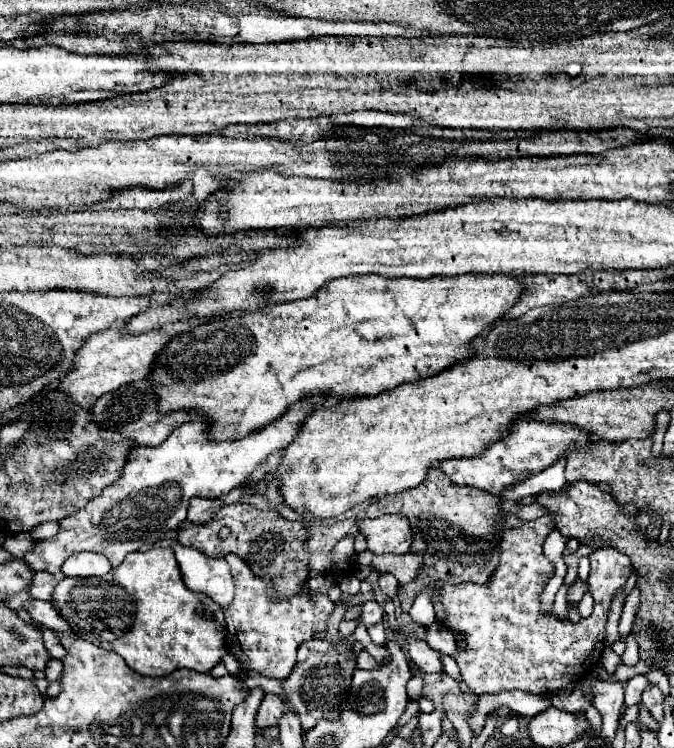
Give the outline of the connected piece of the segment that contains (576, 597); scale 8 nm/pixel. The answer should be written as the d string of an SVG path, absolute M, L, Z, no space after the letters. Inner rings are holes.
M577 578L577 580L569 586L569 594L567 594L567 604L569 604L569 608L577 608L585 592L587 592L587 584L585 584L581 578Z

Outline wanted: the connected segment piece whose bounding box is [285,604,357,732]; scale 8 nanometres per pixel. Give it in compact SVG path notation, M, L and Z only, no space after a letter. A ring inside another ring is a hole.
M335 606L333 616L327 620L325 638L313 638L303 642L297 650L297 664L291 676L285 680L285 696L289 700L289 710L301 718L303 732L309 732L319 720L335 720L343 710L343 698L351 688L353 670L357 668L357 656L353 654L353 644L347 644L339 634L339 624L345 614L343 606Z

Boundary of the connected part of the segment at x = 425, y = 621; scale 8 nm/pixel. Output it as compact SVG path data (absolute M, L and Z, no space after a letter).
M429 588L429 590L423 590L423 592L415 598L415 602L413 602L411 610L409 610L409 616L413 618L413 622L415 622L417 626L429 628L431 624L437 622L437 620L435 620L435 610L433 610L433 604L431 604L431 594L433 594L431 588Z

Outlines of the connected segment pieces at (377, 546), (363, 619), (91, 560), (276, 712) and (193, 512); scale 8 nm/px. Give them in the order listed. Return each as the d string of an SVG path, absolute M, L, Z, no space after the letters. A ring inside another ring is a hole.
M387 514L379 518L359 518L359 532L367 540L367 550L373 554L405 554L411 546L411 528L407 518Z
M365 602L365 604L361 606L359 624L369 626L369 624L375 624L375 622L379 622L379 620L383 620L383 618L385 618L385 612L383 612L383 608L381 608L377 602Z
M79 552L77 556L67 558L67 562L61 566L61 572L65 576L103 576L111 570L111 564L107 558L95 552Z
M265 694L259 712L257 712L257 726L267 728L267 726L277 726L279 718L283 716L283 700L275 694Z
M194 497L189 502L187 520L195 522L195 524L205 524L217 514L219 508L221 508L221 500L217 500L217 498L215 500L199 500Z

